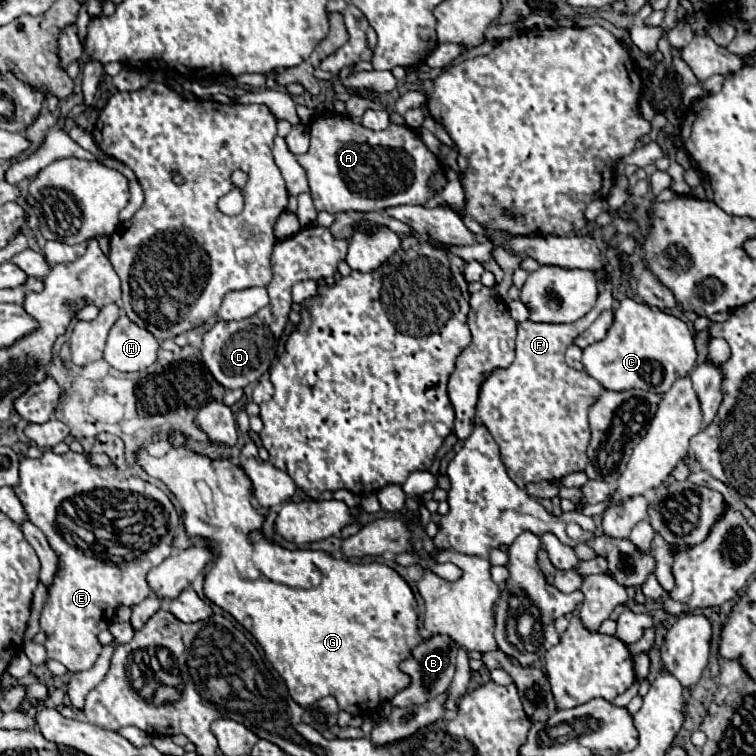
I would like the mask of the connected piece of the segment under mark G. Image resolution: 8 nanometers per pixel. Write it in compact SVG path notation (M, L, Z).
M171 432L167 438L169 442L169 452L161 458L157 456L151 456L147 452L147 446L141 446L137 452L135 452L135 458L137 458L137 464L153 478L159 478L177 498L177 502L181 504L183 508L183 526L185 526L185 532L189 536L199 536L199 538L205 538L205 540L215 540L215 546L219 548L219 556L215 558L213 566L209 568L207 576L205 576L205 584L203 584L203 592L205 596L217 604L219 608L223 608L225 612L229 612L245 630L249 630L255 640L261 644L267 660L273 664L273 668L279 672L279 676L285 680L287 688L289 688L289 694L291 698L307 708L311 706L313 702L317 702L319 698L325 698L325 696L333 696L339 704L341 710L345 712L351 712L353 716L365 716L365 712L375 712L379 708L381 702L387 702L395 696L395 692L403 690L407 686L407 680L409 676L403 676L403 672L399 672L399 660L405 660L409 654L411 654L411 648L415 648L415 644L421 642L421 636L419 636L419 630L417 630L417 600L411 592L411 588L407 586L407 582L389 566L385 564L377 564L377 562L371 562L371 564L353 564L349 560L335 560L331 554L327 552L315 552L315 550L287 550L271 540L267 540L261 532L261 526L265 522L265 516L255 510L255 506L251 504L251 496L253 496L253 484L249 480L249 476L245 474L245 470L239 466L239 464L233 464L231 460L211 460L203 454L197 454L193 452L189 446L187 446L187 438L183 432Z

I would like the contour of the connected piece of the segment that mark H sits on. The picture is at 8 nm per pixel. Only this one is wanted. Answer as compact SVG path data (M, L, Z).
M125 314L109 330L105 360L119 372L139 372L157 362L159 340Z

